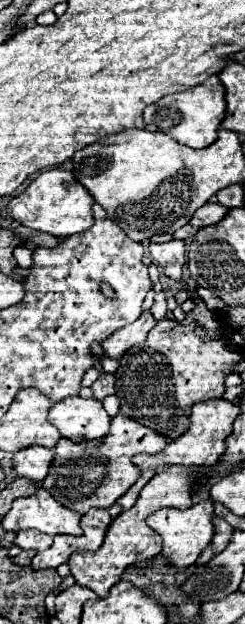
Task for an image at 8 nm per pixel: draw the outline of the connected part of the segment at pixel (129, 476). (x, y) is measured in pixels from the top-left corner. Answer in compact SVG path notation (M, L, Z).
M117 414L111 420L111 430L105 438L79 444L61 438L55 446L57 456L49 468L49 476L43 480L41 486L49 490L61 506L79 514L87 514L91 508L109 508L141 476L131 458L141 452L157 454L165 448L165 444L167 442L165 438L161 438L161 434L153 434L153 430Z

